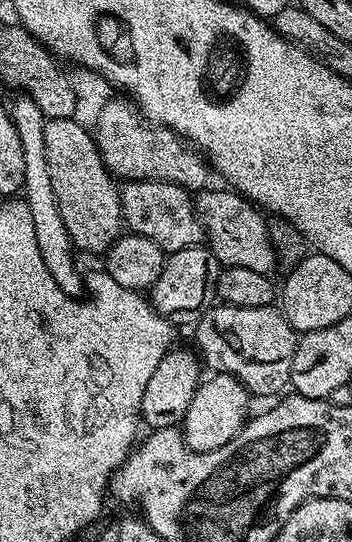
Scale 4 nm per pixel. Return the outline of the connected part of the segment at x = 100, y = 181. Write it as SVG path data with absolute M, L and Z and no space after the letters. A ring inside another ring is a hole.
M52 117L44 127L44 156L48 158L48 172L52 174L52 191L56 191L56 207L60 207L60 219L68 227L70 242L75 250L105 254L124 233L122 219L122 195L117 180L106 170L100 151L94 142L93 132L86 129L74 117Z

